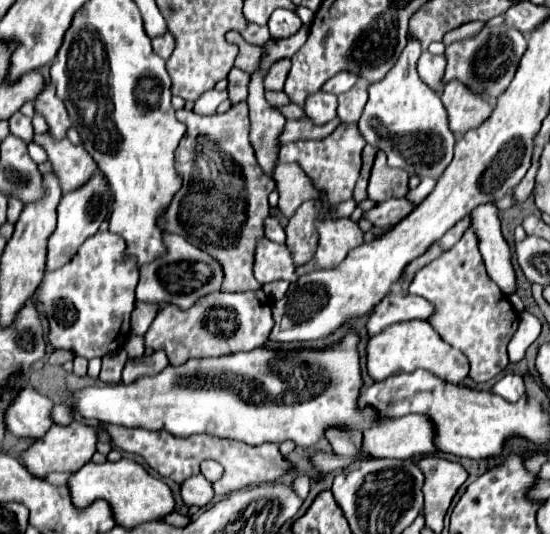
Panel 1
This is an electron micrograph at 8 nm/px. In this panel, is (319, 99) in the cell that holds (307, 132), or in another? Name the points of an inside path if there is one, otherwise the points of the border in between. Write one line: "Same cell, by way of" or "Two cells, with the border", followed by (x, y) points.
Two cells, with the border (307, 117), (319, 126), (324, 126), (327, 122), (338, 117)

